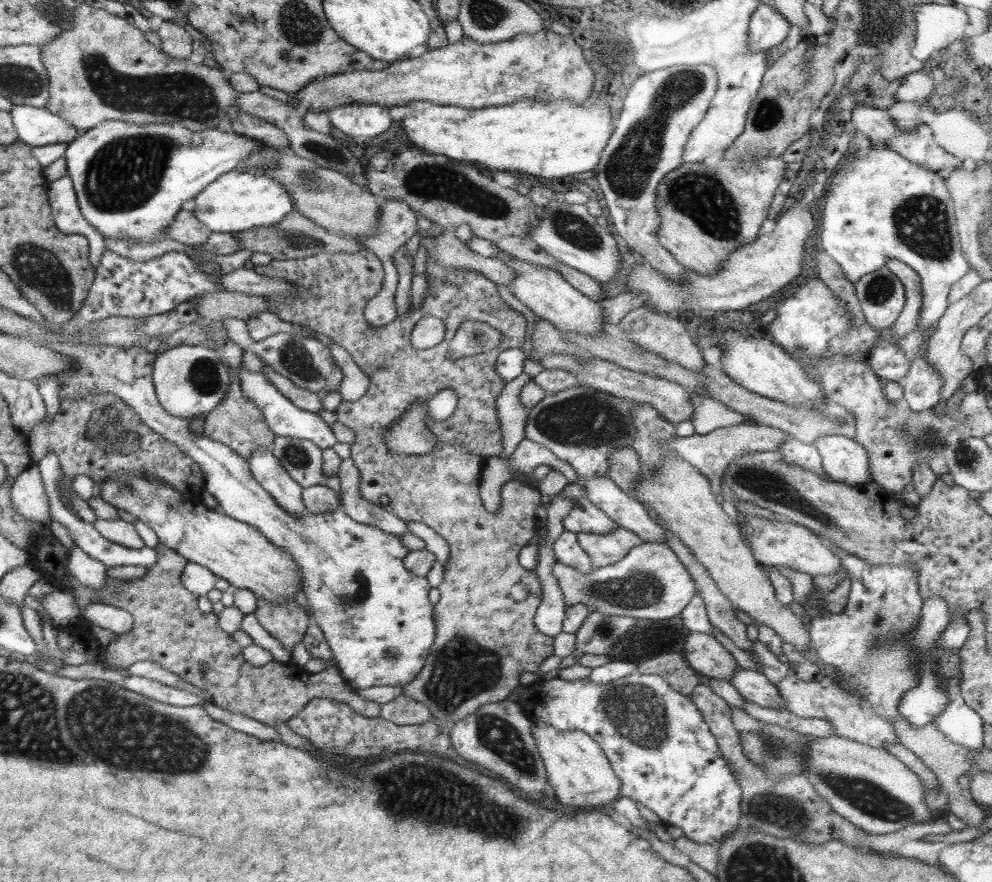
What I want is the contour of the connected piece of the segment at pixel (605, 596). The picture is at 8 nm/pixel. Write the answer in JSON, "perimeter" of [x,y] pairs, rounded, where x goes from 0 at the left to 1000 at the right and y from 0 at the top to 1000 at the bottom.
{"perimeter":[[[648,615],[636,621],[627,635],[605,644],[598,643],[593,651],[586,651],[563,635],[556,646],[570,676],[571,688],[587,684],[595,694],[601,693],[610,700],[676,702],[686,696],[703,671],[697,651],[682,628],[673,618],[664,615]]]}

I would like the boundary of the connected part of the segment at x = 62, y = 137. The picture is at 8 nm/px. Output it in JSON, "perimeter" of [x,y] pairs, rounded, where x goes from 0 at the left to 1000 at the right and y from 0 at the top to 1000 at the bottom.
{"perimeter":[[[14,119],[10,125],[13,142],[21,161],[30,166],[50,162],[71,163],[81,152],[74,141],[44,121]]]}

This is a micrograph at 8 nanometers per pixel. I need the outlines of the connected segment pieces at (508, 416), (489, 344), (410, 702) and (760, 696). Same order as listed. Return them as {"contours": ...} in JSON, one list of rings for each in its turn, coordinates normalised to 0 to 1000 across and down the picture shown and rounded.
{"contours":[[[[531,422],[524,423],[518,431],[511,434],[509,441],[500,452],[501,471],[505,481],[505,498],[507,499],[507,515],[512,519],[520,506],[529,495],[532,463],[524,458],[524,443],[528,435],[537,429]]],[[[469,363],[460,373],[457,385],[453,388],[456,407],[466,408],[470,404],[484,406],[492,397],[504,395],[506,380],[497,370],[484,363]]],[[[407,787],[397,794],[384,798],[383,814],[403,823],[425,821],[431,817],[442,819],[428,798]]],[[[744,756],[736,774],[745,782],[751,794],[757,794],[764,800],[792,803],[791,794],[785,782],[770,763]]]]}

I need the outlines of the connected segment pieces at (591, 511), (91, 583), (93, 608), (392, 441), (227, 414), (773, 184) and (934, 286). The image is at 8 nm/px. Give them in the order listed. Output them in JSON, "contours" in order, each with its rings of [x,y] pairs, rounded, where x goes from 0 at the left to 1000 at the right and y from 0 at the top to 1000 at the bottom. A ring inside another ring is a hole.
{"contours":[[[[579,565],[580,573],[573,585],[567,590],[568,598],[575,603],[596,603],[613,605],[624,598],[608,578],[597,571],[593,565]]],[[[79,618],[72,621],[69,646],[86,666],[104,668],[108,661],[107,643],[96,633],[91,633]]],[[[92,683],[87,688],[85,701],[95,710],[112,714],[117,719],[126,718],[134,710],[134,700],[129,693],[102,683]]],[[[419,455],[388,490],[386,498],[392,510],[410,516],[433,512],[442,501],[441,494],[428,482],[431,455]]],[[[228,417],[233,431],[232,440],[226,449],[226,454],[222,455],[222,459],[215,463],[212,469],[204,473],[206,476],[205,488],[210,497],[231,506],[238,515],[250,523],[259,508],[274,507],[277,492],[270,485],[264,466],[245,448],[241,432],[242,420]]],[[[766,177],[763,183],[749,184],[727,180],[718,189],[710,186],[690,186],[674,195],[661,214],[661,236],[666,253],[661,268],[666,278],[693,306],[705,312],[722,311],[727,297],[744,280],[760,274],[765,269],[764,261],[772,249],[779,222],[789,203],[791,184],[787,177]]],[[[876,159],[876,162],[876,171],[873,175],[854,173],[848,195],[839,200],[832,220],[826,226],[825,235],[830,243],[826,272],[829,273],[828,281],[847,302],[850,312],[857,320],[865,320],[872,311],[889,304],[896,293],[908,295],[927,312],[929,347],[922,374],[931,380],[931,389],[922,408],[916,414],[913,427],[907,433],[910,456],[917,466],[927,468],[951,458],[949,442],[952,432],[933,407],[935,385],[942,381],[947,361],[958,345],[955,341],[958,327],[978,308],[979,304],[970,288],[962,230],[956,219],[954,203],[944,200],[945,194],[929,190],[926,186],[909,179],[904,172],[899,172],[894,167],[894,161]]]]}

